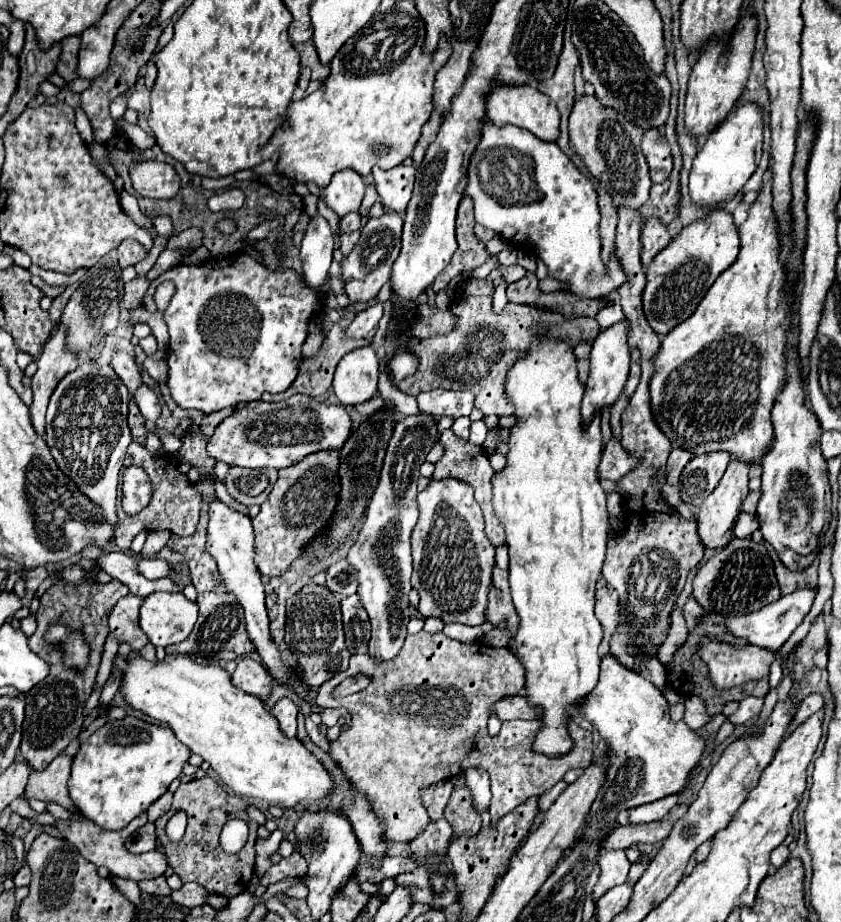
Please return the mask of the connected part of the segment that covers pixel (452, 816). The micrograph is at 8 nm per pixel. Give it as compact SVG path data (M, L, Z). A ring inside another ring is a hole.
M466 786L452 790L450 800L444 808L444 818L452 822L452 826L456 828L456 834L476 834L482 826L480 814L474 808L472 794Z

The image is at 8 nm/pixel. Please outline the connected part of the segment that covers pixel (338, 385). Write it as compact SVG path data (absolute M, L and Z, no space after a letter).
M368 348L346 354L334 374L334 392L340 404L356 406L370 400L378 392L378 356Z

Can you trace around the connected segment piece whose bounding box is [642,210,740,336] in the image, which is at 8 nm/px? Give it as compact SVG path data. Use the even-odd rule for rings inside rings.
M712 210L676 234L646 268L642 310L652 330L660 336L666 336L676 324L692 316L714 280L736 260L738 250L738 228L732 220L732 214L726 210Z

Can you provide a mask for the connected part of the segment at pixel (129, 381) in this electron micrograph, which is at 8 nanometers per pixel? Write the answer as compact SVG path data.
M116 352L112 356L112 368L116 370L116 374L120 376L120 380L128 386L130 392L134 392L140 384L142 384L142 376L140 376L140 370L134 362L134 358L126 352Z

